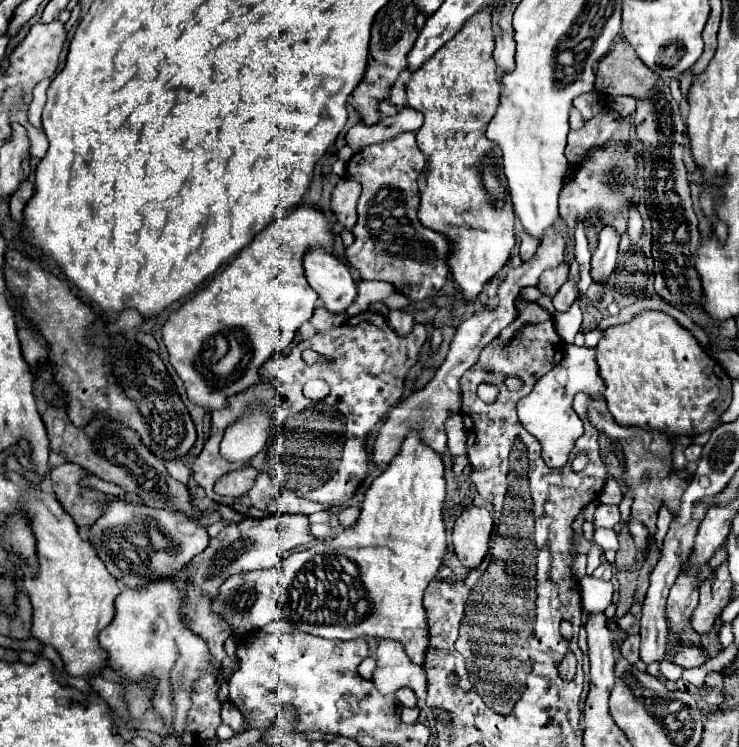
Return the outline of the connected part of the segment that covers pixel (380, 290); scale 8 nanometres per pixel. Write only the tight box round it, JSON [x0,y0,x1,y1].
[347,280,395,317]

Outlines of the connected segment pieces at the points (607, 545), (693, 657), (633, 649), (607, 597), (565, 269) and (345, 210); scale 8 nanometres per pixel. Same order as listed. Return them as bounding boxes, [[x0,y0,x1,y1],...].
[[595,529,619,550],[673,645,707,669],[621,635,639,663],[581,575,613,613],[537,263,569,299],[331,179,361,229]]

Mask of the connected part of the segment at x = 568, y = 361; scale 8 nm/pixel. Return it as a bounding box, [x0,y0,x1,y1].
[517,345,605,467]

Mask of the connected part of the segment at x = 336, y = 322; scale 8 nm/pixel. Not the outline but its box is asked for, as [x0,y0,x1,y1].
[311,307,347,331]

